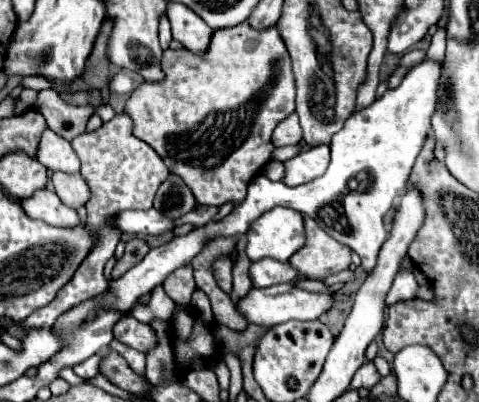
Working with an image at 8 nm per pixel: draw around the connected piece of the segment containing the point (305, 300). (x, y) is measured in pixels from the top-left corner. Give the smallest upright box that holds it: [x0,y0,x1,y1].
[235,283,331,327]

